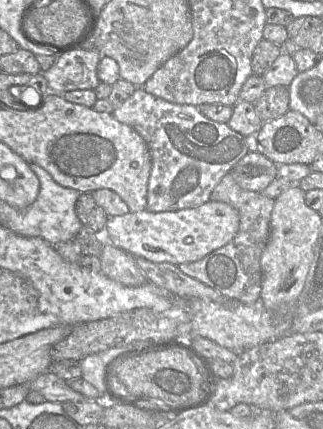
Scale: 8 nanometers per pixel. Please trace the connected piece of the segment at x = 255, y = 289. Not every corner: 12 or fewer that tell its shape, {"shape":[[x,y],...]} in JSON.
{"shape":[[231,173],[210,201],[239,214],[235,237],[177,265],[228,299],[260,299],[275,199]]}

